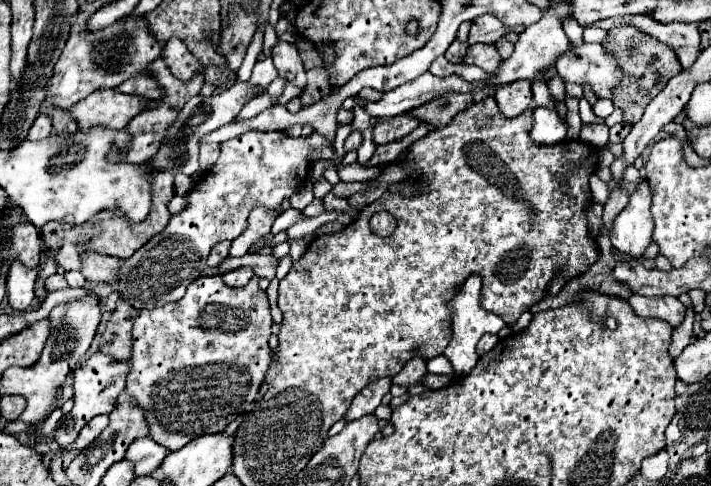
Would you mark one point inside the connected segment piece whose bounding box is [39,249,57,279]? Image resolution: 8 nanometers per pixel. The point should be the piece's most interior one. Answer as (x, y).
(50, 267)

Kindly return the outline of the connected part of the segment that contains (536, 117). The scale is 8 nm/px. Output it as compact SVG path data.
M535 107L533 109L533 127L531 137L537 145L555 145L565 139L567 123L559 117L559 113Z

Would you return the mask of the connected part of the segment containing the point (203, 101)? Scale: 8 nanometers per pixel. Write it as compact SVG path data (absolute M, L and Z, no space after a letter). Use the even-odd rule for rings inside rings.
M267 25L264 31L264 42L262 52L265 54L263 61L257 61L251 73L251 79L245 83L235 81L231 87L227 87L225 91L213 93L211 97L203 97L203 95L195 95L193 99L189 99L189 103L185 103L185 107L179 111L177 115L177 123L173 123L173 127L169 127L169 131L165 131L165 143L161 143L161 147L157 149L157 155L153 155L153 159L147 161L147 165L153 171L167 171L171 167L175 167L175 171L185 173L185 175L193 175L195 171L199 171L199 139L201 135L207 135L209 131L215 131L217 127L223 127L225 123L231 123L237 113L241 111L241 107L267 91L267 87L271 85L271 81L275 81L277 69L273 67L271 58L271 49L277 43L278 36L271 25Z

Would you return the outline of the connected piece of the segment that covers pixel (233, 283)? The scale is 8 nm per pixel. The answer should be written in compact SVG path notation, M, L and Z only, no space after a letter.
M241 267L241 269L233 269L233 271L227 271L223 273L223 281L229 285L229 287L243 287L245 283L249 283L249 279L253 277L253 269L251 267Z

